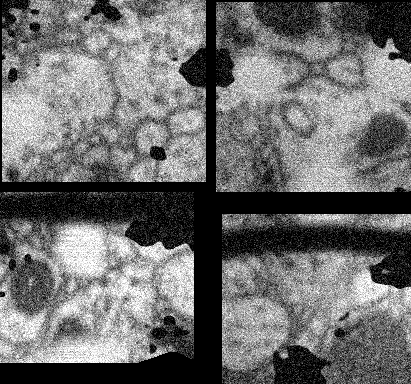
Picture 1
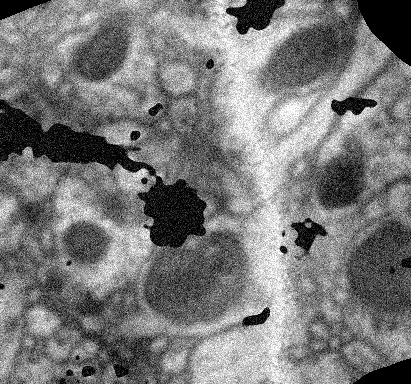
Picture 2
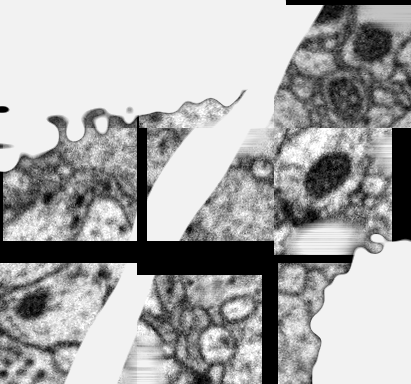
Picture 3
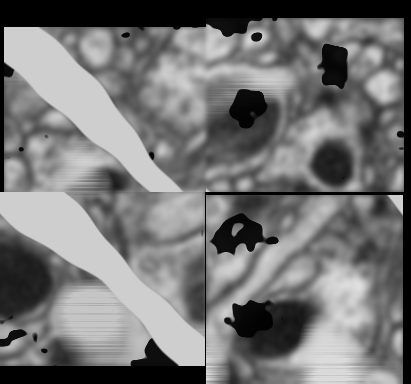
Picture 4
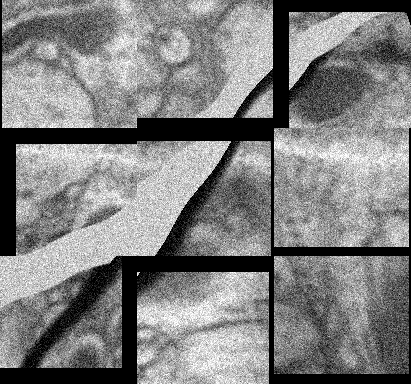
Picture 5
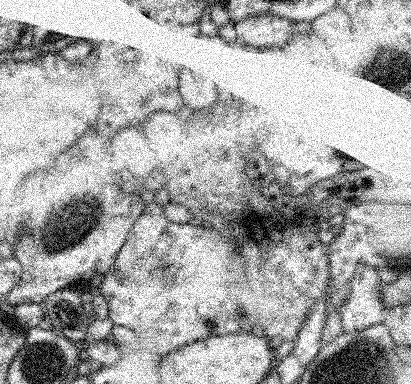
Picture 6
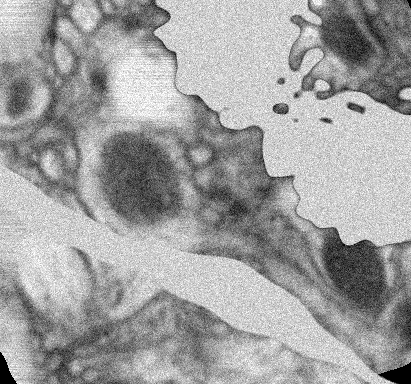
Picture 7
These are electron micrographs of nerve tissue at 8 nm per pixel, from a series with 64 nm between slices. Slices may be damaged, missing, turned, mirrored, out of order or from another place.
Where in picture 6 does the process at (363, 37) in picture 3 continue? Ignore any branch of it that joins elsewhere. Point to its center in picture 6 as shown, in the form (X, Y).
(46, 358)

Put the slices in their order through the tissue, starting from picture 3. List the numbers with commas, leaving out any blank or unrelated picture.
3, 1, 6, 5, 7, 4, 2

